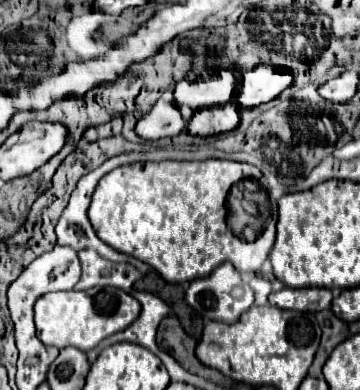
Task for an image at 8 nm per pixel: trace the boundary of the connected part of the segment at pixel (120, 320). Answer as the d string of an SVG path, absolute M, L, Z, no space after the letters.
M91 287L89 291L55 291L45 293L35 303L35 325L37 337L45 345L77 347L83 351L93 349L105 337L127 329L139 317L141 305L129 293L115 287Z

